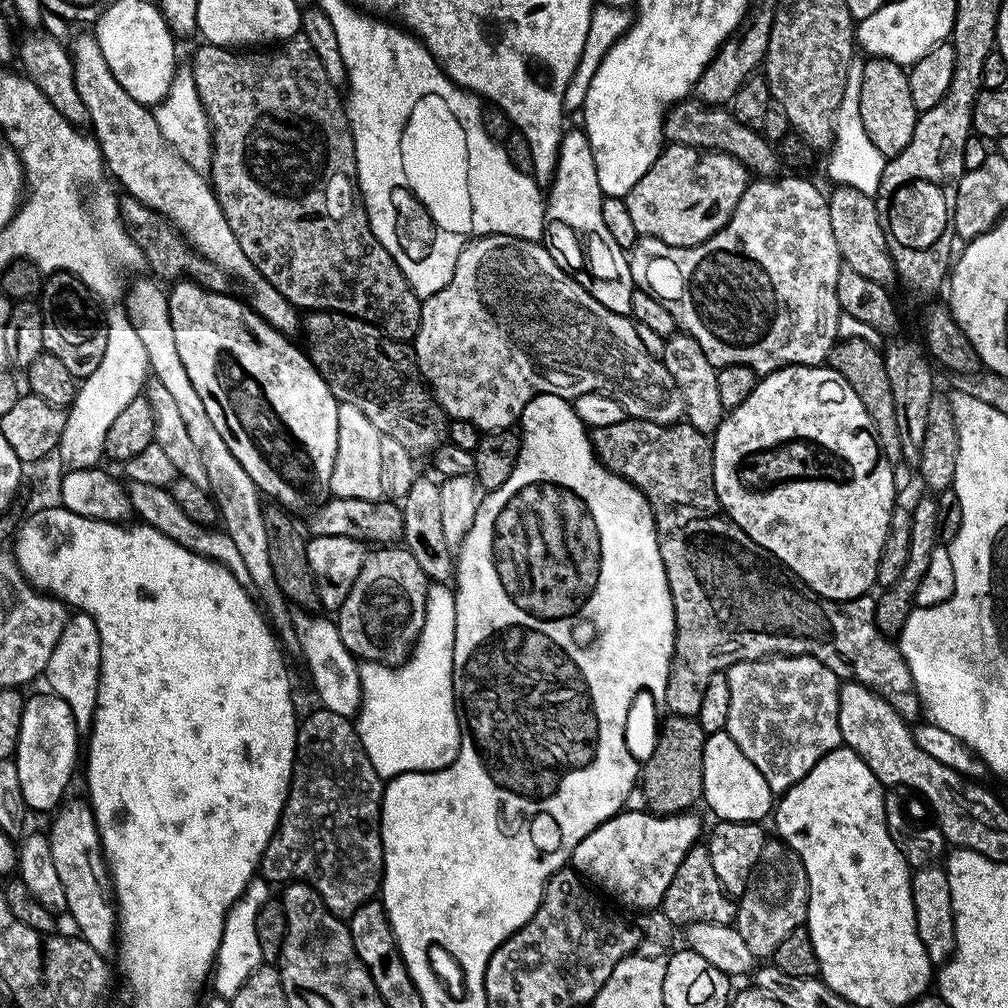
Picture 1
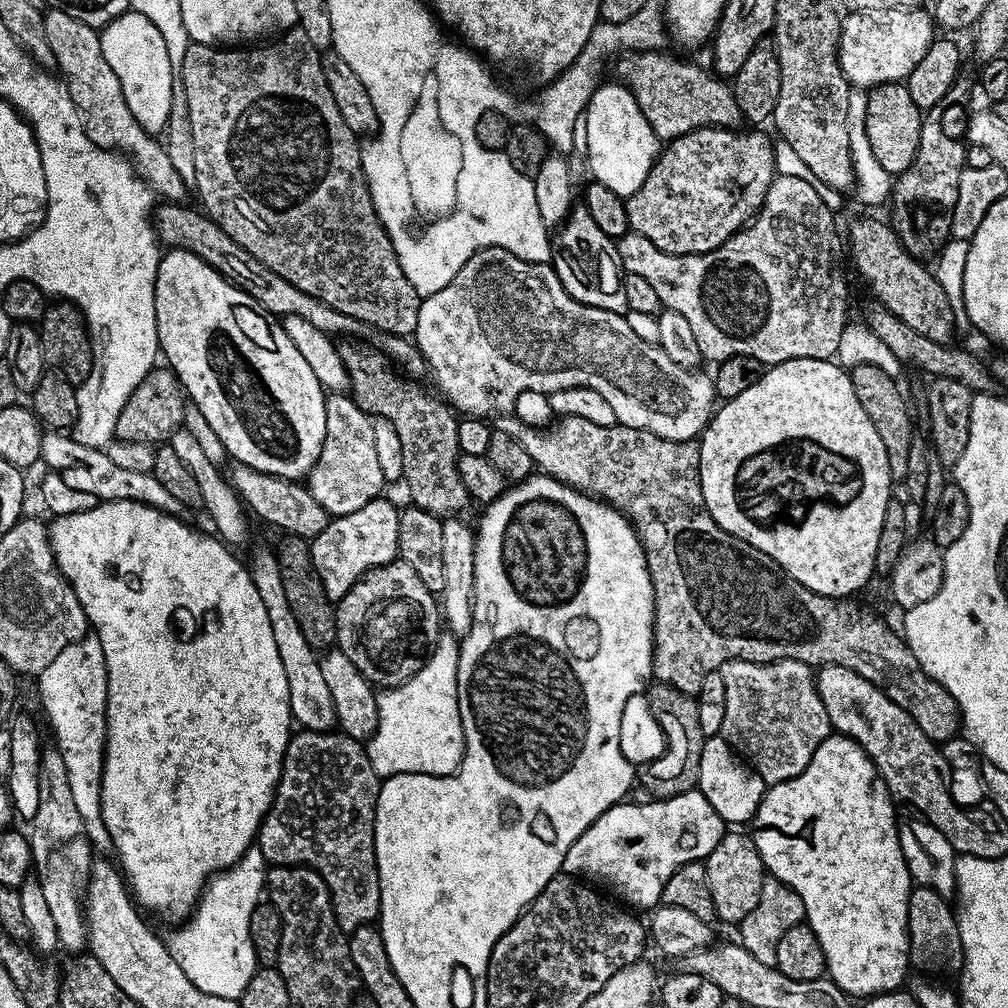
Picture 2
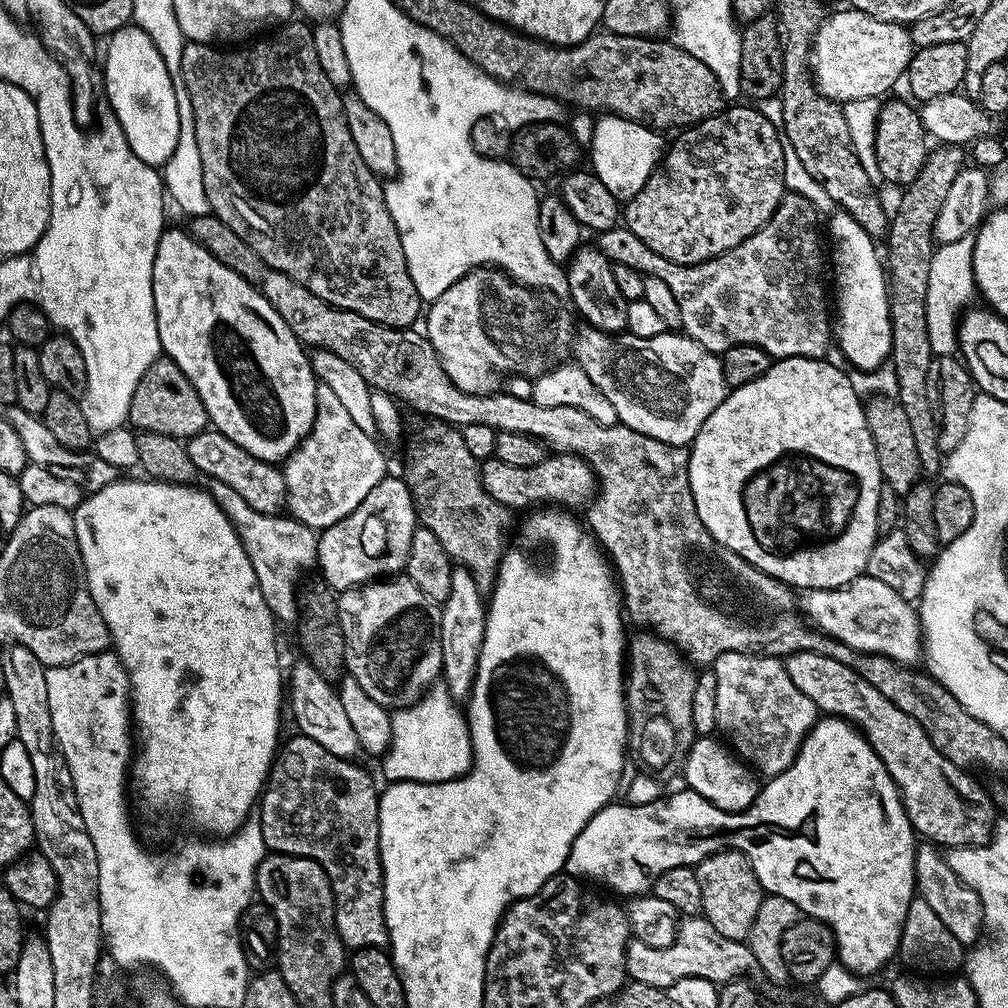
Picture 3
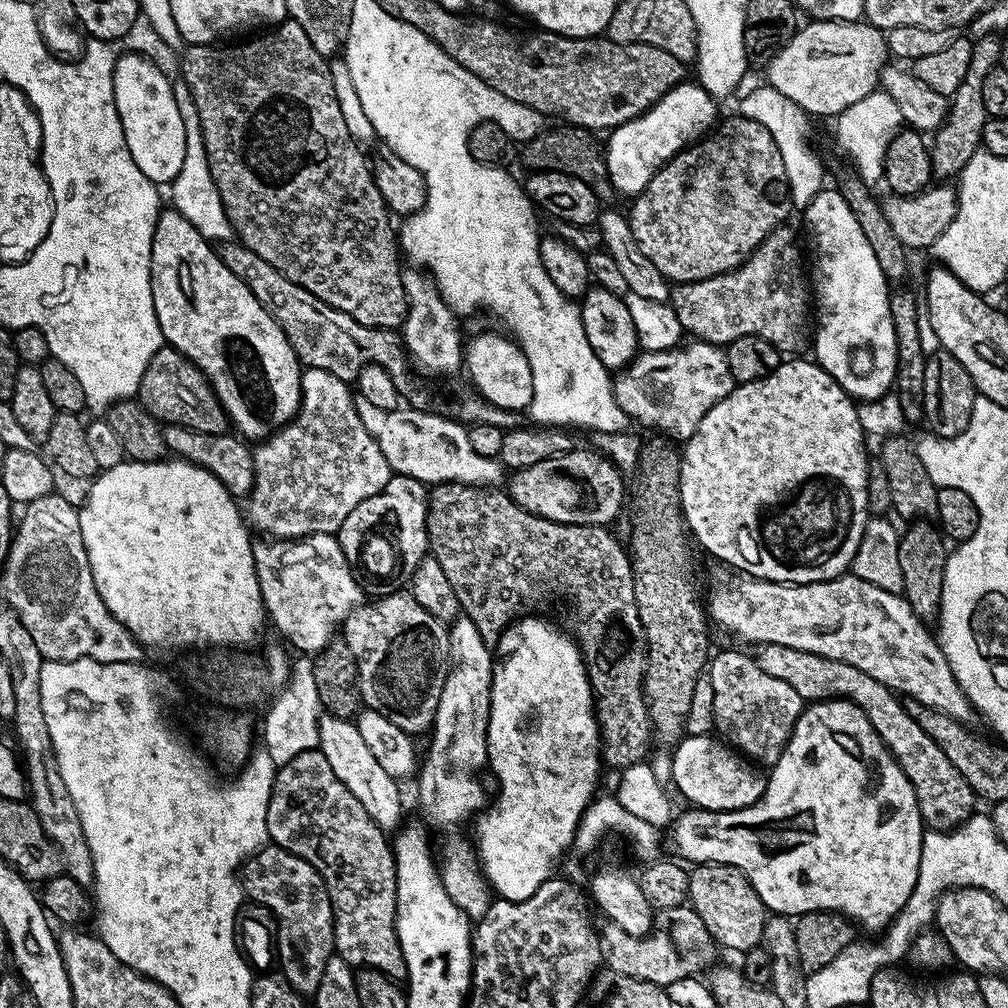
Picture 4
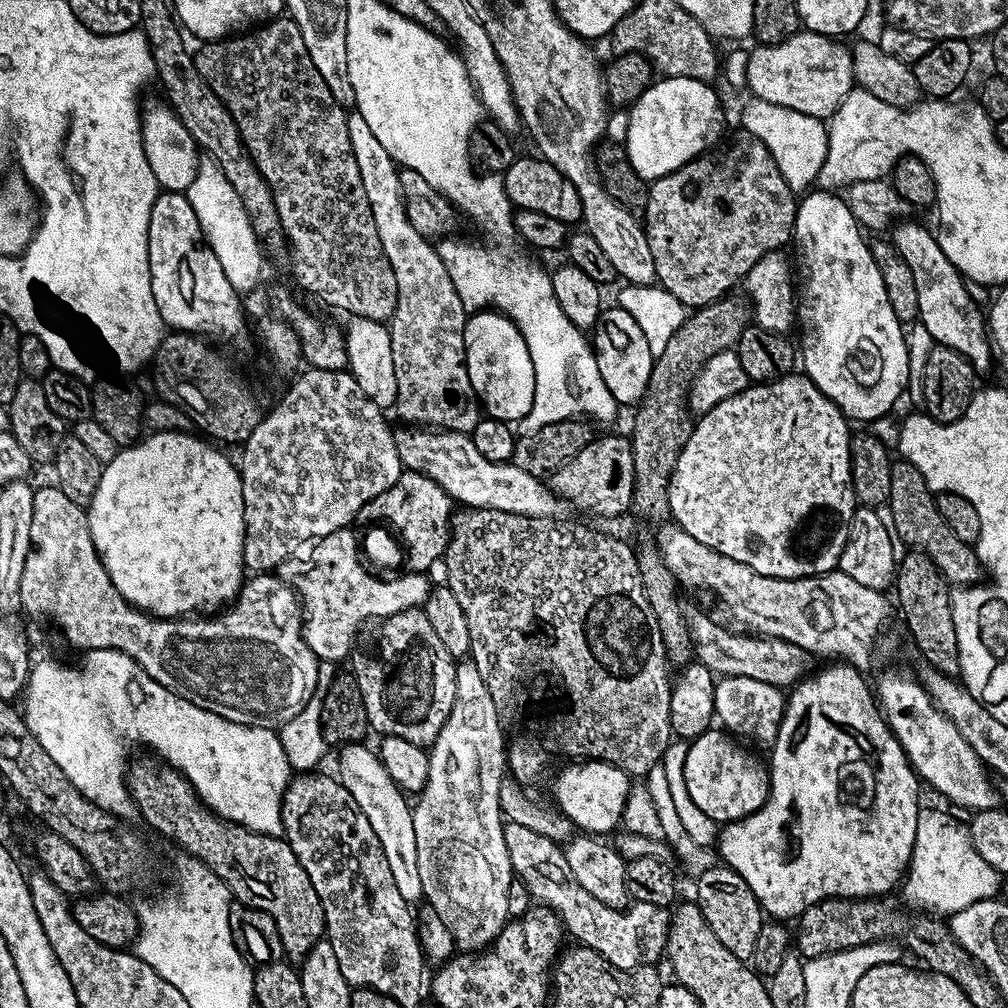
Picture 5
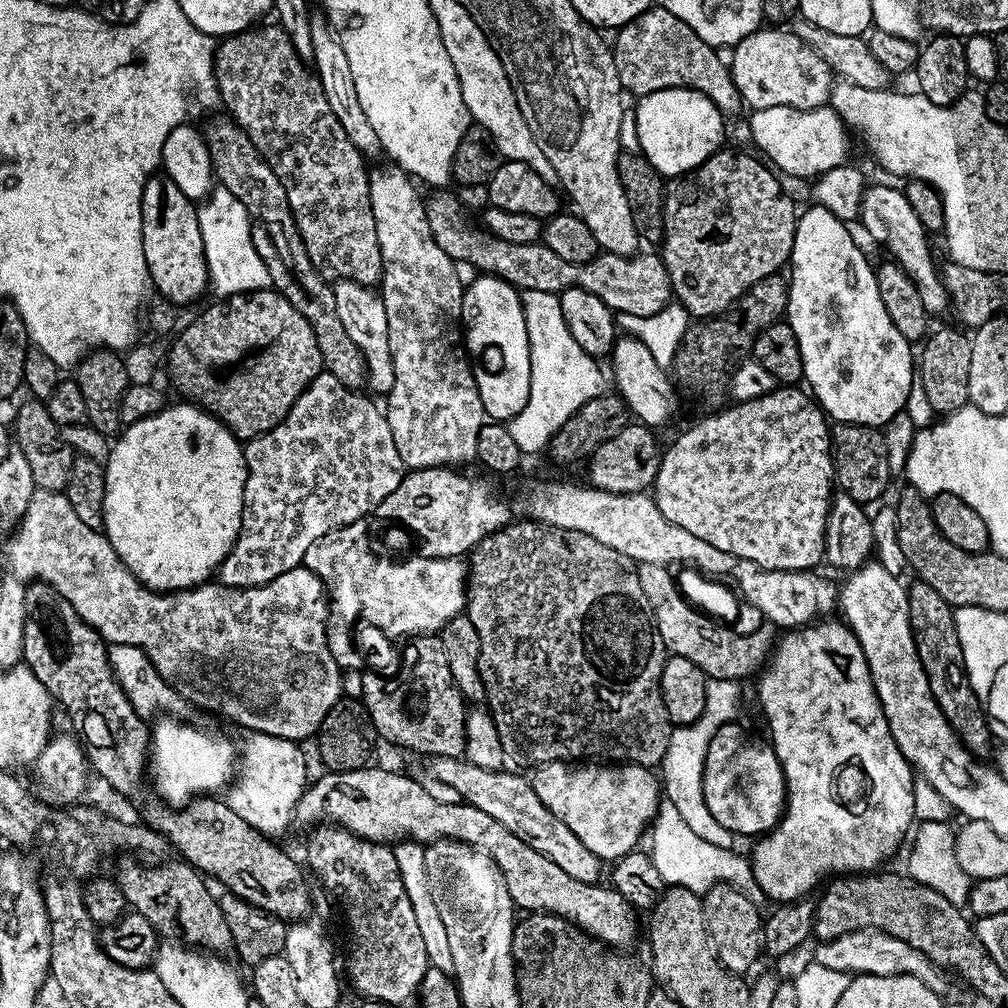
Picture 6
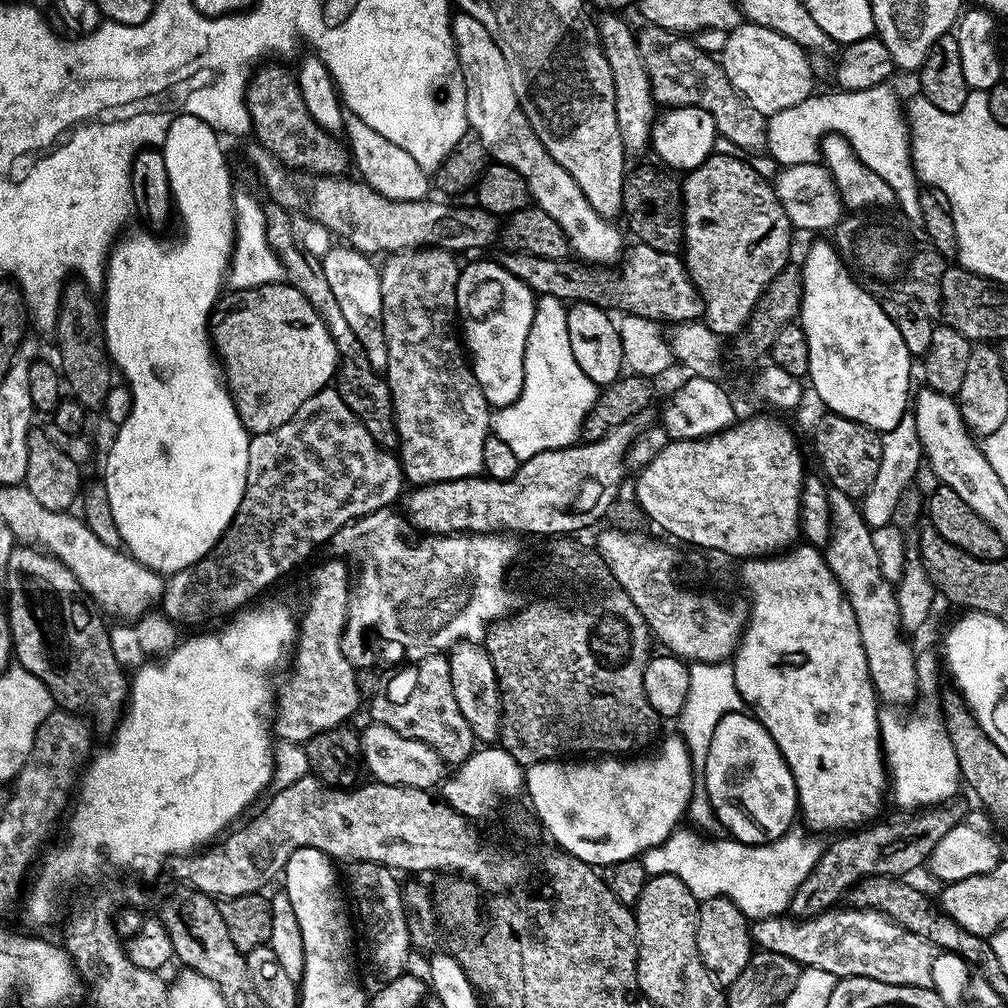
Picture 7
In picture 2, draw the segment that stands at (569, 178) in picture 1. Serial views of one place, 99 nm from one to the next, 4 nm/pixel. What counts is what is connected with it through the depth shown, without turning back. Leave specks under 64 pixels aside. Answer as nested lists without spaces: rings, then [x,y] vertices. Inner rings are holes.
[[[583,206],[573,207],[572,215],[564,221],[555,237],[555,248],[551,263],[554,265],[562,286],[577,300],[586,306],[602,310],[628,312],[626,290],[621,265],[614,255],[613,237],[602,234],[602,229],[588,216]]]

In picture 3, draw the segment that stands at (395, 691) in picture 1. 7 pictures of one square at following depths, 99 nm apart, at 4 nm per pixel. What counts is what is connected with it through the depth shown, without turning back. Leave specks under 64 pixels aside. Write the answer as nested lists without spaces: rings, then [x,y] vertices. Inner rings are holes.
[[[433,686],[409,708],[398,708],[391,713],[392,741],[382,757],[385,781],[441,784],[468,774],[474,763],[472,736],[465,715],[456,708],[459,708],[457,701],[447,688]]]

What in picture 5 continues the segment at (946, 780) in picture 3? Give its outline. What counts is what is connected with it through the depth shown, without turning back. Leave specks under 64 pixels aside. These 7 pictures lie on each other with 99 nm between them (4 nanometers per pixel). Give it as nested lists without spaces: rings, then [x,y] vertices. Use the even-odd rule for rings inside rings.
[[[689,611],[686,616],[688,628],[692,631],[692,647],[695,659],[701,660],[717,677],[741,676],[754,678],[758,682],[770,682],[784,690],[809,675],[814,657],[811,652],[773,636],[767,638],[755,634],[734,634],[731,627],[715,624],[704,612]]]

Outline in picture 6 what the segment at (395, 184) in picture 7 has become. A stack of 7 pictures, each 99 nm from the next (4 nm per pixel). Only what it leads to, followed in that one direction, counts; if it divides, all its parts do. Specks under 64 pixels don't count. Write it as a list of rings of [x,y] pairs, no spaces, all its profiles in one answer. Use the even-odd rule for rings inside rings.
[[[313,15],[311,19],[310,38],[314,46],[311,61],[314,63],[314,75],[320,79],[326,102],[330,102],[330,110],[334,110],[338,122],[342,122],[342,130],[346,130],[350,142],[354,142],[358,151],[371,154],[380,148],[380,139],[378,134],[374,134],[374,126],[370,126],[370,118],[366,118],[366,110],[362,110],[362,102],[358,102],[358,86],[354,82],[354,74],[350,74],[348,52],[342,50],[339,35],[323,15]]]

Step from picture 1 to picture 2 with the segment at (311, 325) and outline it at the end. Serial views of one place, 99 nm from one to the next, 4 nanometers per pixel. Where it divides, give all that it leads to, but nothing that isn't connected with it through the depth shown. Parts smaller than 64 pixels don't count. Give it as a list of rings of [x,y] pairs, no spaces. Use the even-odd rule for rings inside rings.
[[[352,338],[339,345],[340,357],[342,358],[342,362],[348,371],[348,386],[352,399],[355,400],[357,406],[361,408],[363,412],[368,413],[369,416],[385,420],[386,422],[390,422],[390,426],[394,426],[394,430],[398,434],[399,440],[402,442],[402,470],[404,471],[402,484],[405,484],[405,486],[408,487],[408,496],[410,499],[412,499],[409,501],[411,501],[415,507],[422,508],[435,516],[441,518],[455,517],[457,514],[460,514],[460,511],[462,511],[467,504],[470,504],[468,491],[466,490],[466,486],[462,486],[462,478],[458,474],[458,458],[462,453],[460,451],[460,447],[458,446],[458,426],[456,425],[456,421],[458,419],[457,413],[453,411],[453,409],[449,407],[449,405],[445,403],[445,401],[441,399],[439,395],[436,395],[437,397],[431,396],[431,394],[428,393],[422,385],[420,385],[423,383],[417,382],[415,379],[409,378],[407,375],[401,374],[399,371],[397,371],[392,361],[380,351],[379,347],[372,345],[371,348],[371,346],[368,344],[359,344],[360,342],[361,341],[359,339]]]

